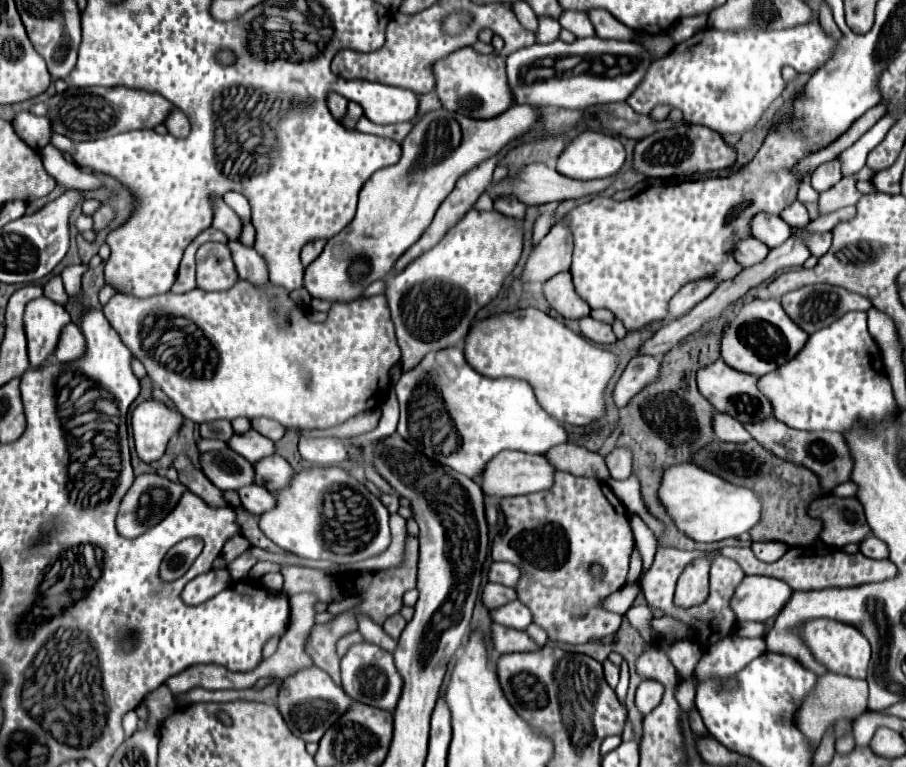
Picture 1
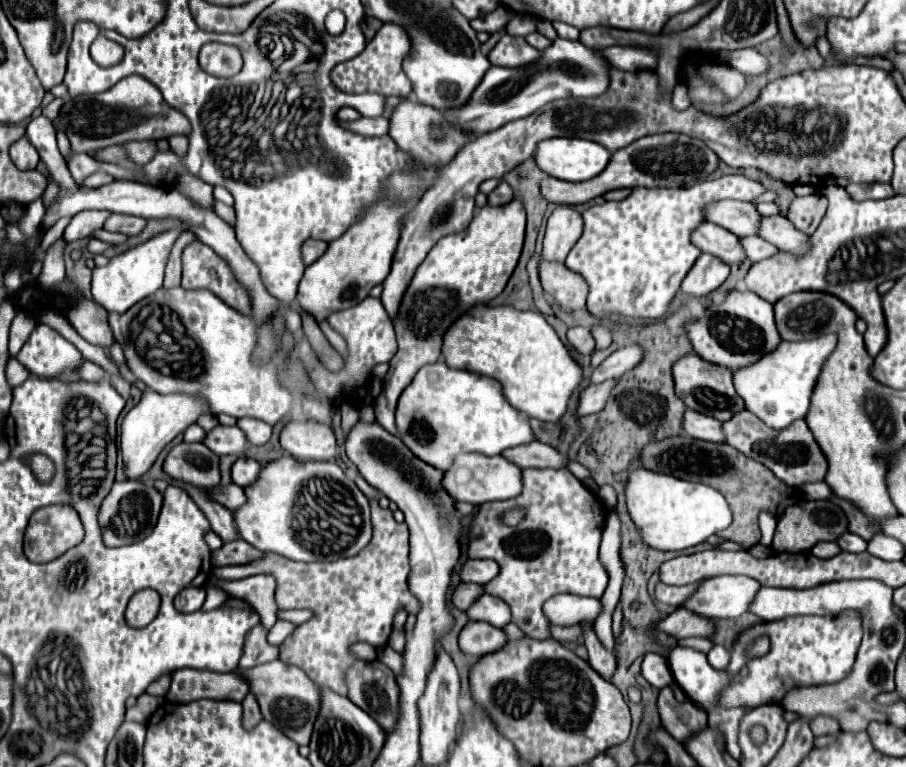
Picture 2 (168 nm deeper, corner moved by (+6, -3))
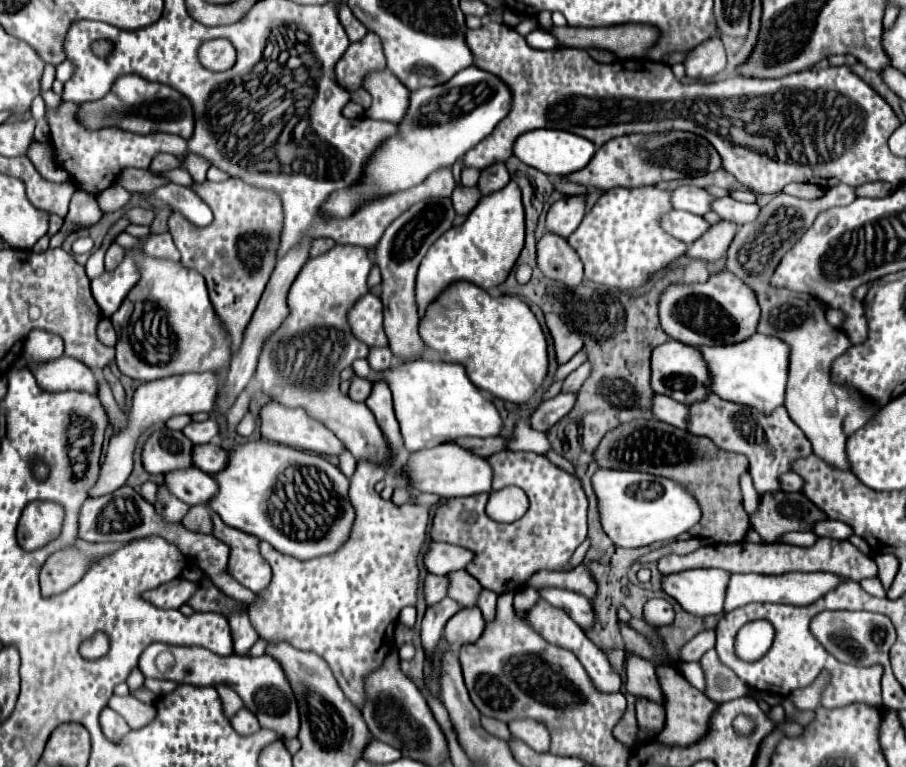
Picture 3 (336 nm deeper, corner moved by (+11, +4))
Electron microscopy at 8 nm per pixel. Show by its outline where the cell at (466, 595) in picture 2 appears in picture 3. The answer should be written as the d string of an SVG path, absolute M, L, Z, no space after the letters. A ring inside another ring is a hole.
M427 575L423 583L423 597L427 605L433 605L441 601L447 595L447 577L439 575Z

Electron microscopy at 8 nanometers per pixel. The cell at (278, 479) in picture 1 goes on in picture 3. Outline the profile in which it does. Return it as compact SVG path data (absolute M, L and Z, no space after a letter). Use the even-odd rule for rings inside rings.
M215 443L193 445L193 467L215 475L227 465L227 451Z

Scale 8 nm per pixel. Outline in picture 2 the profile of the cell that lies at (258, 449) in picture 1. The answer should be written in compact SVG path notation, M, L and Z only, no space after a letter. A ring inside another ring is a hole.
M218 424L212 432L206 434L204 444L212 452L218 452L218 456L228 456L228 454L244 456L248 448L248 438L238 426L220 426Z

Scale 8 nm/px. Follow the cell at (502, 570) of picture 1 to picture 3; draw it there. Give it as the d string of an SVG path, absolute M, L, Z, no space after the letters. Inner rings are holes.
M431 541L423 563L425 569L433 575L447 575L457 569L465 569L465 565L473 559L473 553L465 547L451 545L451 543L435 543Z

